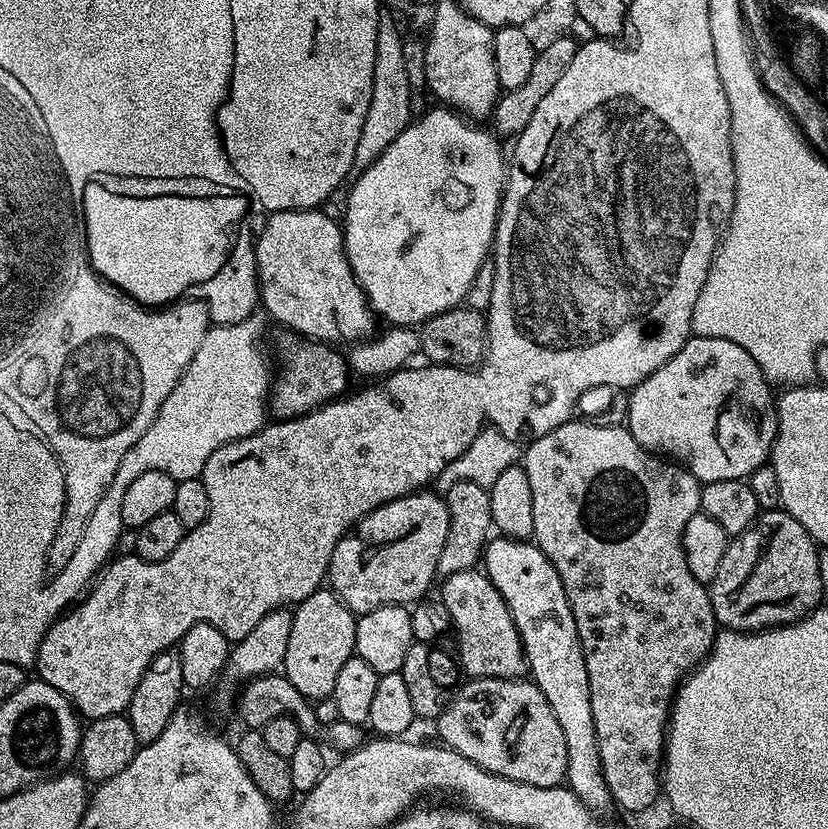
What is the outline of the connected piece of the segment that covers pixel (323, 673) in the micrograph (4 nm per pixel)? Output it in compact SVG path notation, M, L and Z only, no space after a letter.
M321 586L316 589L310 598L301 604L295 605L292 612L292 625L290 626L290 642L286 642L286 658L282 665L282 674L302 694L305 700L315 702L327 700L334 690L334 681L338 678L338 670L350 659L356 651L356 622L357 617L346 607L335 592Z

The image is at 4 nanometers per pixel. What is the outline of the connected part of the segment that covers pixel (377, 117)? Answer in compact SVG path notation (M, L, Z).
M389 14L381 15L378 26L378 42L374 54L374 86L370 94L370 110L366 110L366 122L362 122L362 138L358 138L356 164L367 166L377 158L406 130L414 112L411 112L412 92L414 86L410 78L406 78L406 61L402 58L402 46L405 37L394 27L394 21Z

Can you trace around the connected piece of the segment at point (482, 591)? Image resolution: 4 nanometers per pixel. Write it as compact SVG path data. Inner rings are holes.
M467 568L458 570L458 574L443 577L441 584L444 585L438 592L438 598L446 610L450 610L454 637L460 647L458 663L461 669L472 678L514 680L523 677L526 661L520 635L502 594L498 594L488 575L476 568Z

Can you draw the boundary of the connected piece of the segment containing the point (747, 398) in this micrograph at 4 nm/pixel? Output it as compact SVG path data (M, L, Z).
M693 335L654 374L631 389L628 400L628 432L647 452L659 454L672 462L683 462L688 471L704 484L719 480L743 480L754 470L769 463L776 441L778 418L777 397L773 385L765 380L758 362L726 338Z

